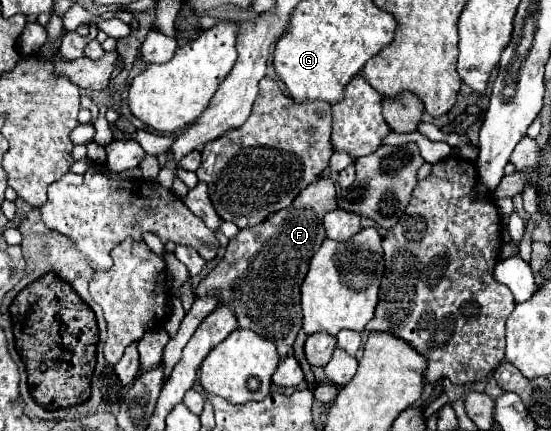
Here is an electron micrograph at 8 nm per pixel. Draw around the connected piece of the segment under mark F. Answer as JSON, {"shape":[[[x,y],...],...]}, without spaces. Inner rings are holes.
{"shape":[[[317,176],[315,182],[311,182],[289,208],[269,216],[269,220],[261,222],[259,226],[243,228],[229,242],[223,260],[201,280],[197,294],[203,296],[207,292],[217,292],[221,296],[219,304],[229,304],[233,308],[239,320],[239,328],[251,328],[259,336],[265,336],[267,340],[275,342],[281,356],[287,356],[287,352],[293,348],[297,332],[301,330],[301,280],[305,278],[305,270],[309,268],[309,258],[321,246],[321,240],[325,240],[323,216],[335,208],[335,182],[327,176]]]}

